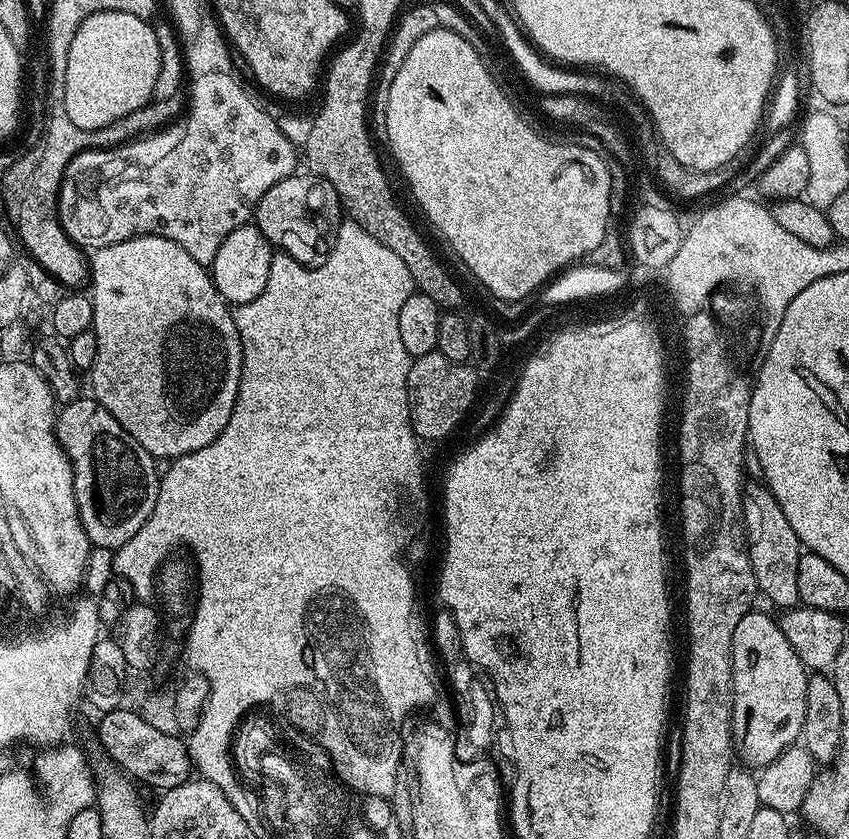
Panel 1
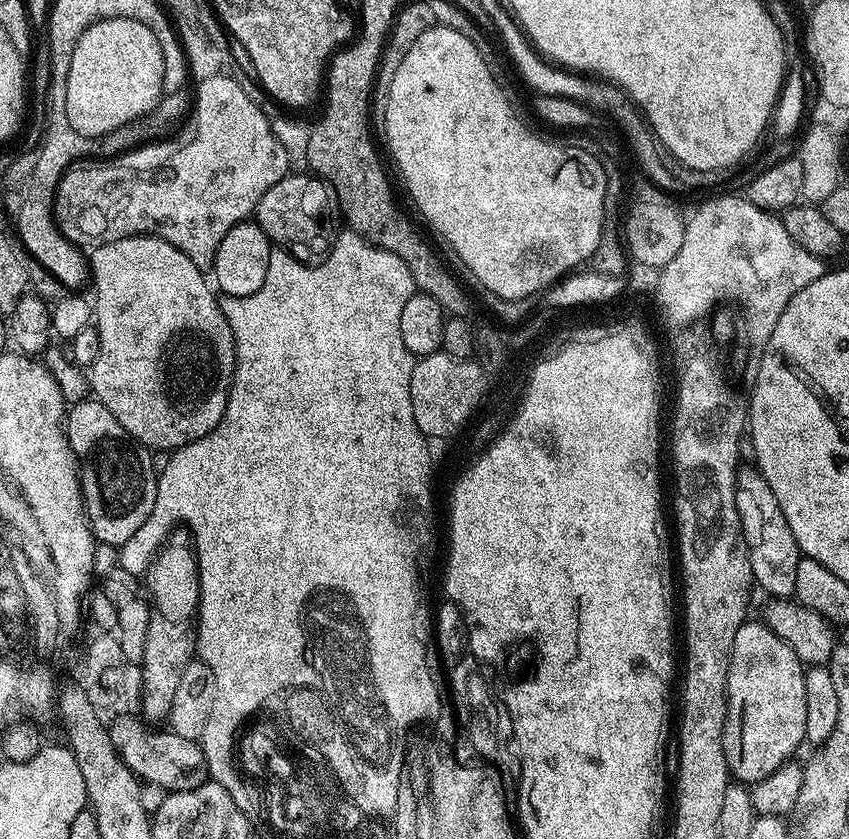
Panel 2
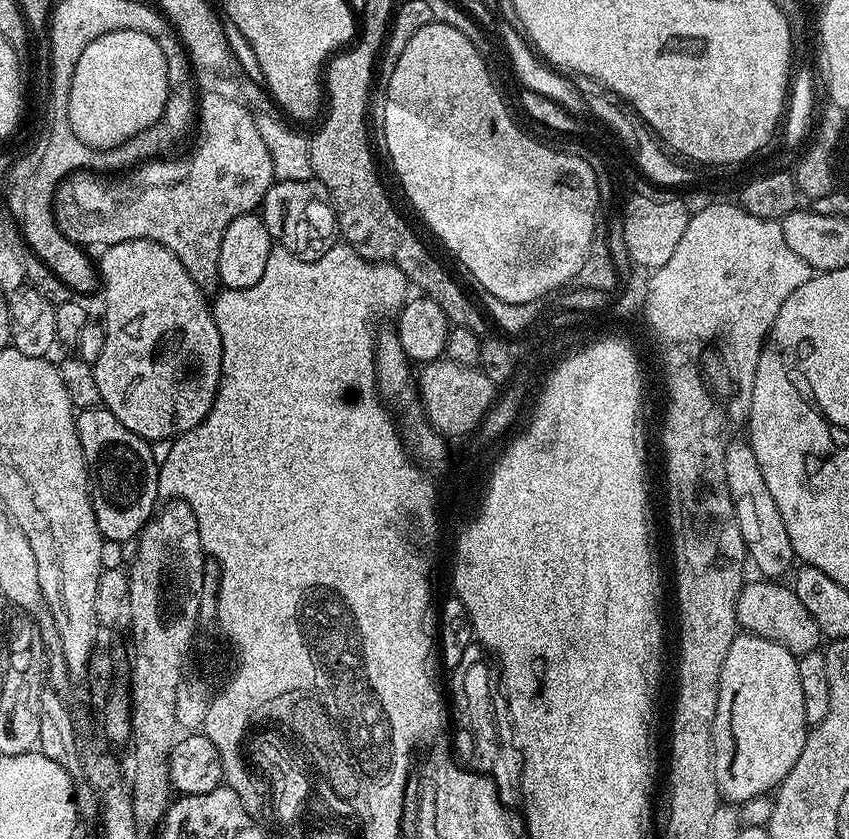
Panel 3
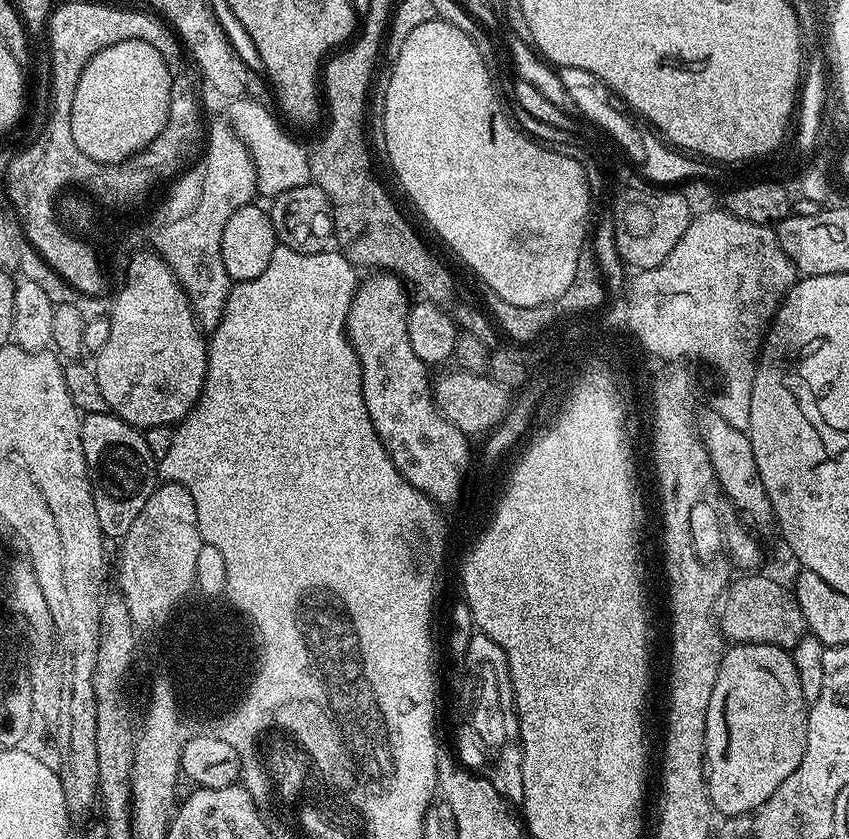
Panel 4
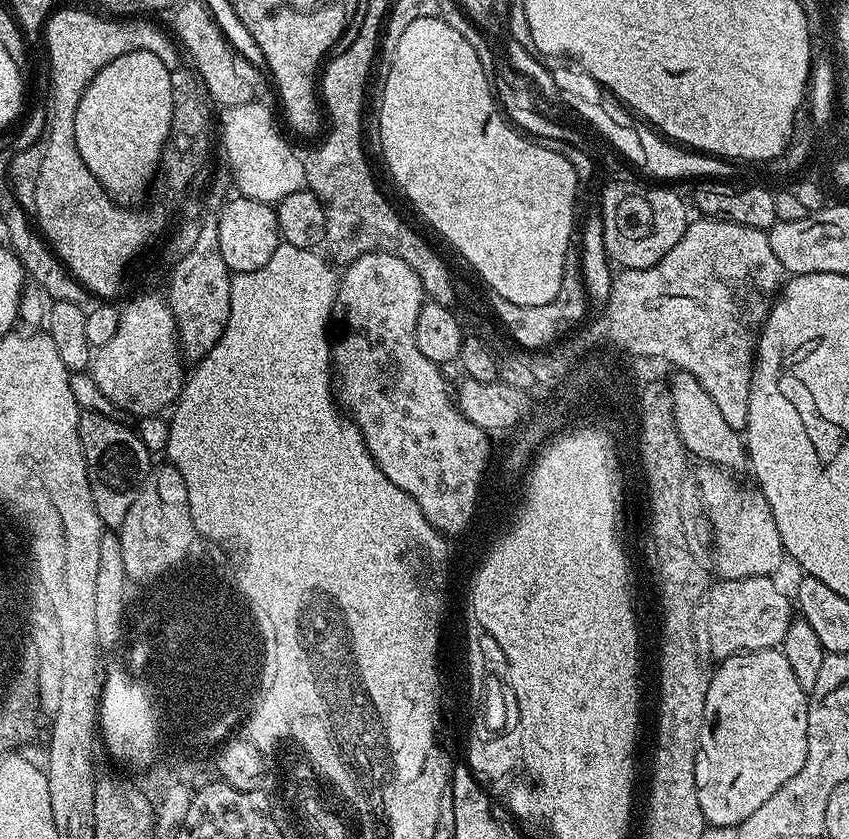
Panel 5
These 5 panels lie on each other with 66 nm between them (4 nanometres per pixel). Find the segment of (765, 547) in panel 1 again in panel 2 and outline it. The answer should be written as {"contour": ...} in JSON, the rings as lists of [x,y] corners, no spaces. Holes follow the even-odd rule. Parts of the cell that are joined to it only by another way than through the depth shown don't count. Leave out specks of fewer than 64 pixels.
{"contour":[[[741,467],[736,473],[736,505],[742,522],[744,540],[748,544],[748,557],[752,567],[753,581],[772,598],[788,598],[795,593],[794,577],[798,575],[798,562],[802,553],[798,542],[794,542],[794,530],[770,490],[770,482],[761,474],[759,468]]]}

